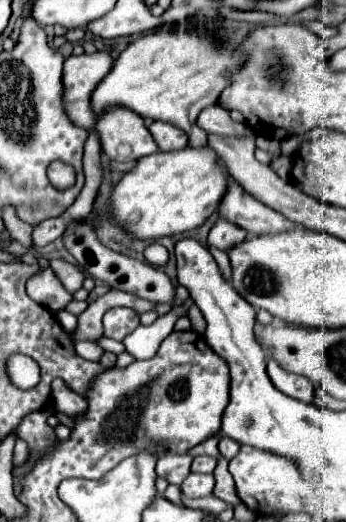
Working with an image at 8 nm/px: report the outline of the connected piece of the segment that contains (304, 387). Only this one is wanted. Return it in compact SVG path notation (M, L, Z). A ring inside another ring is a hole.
M268 359L266 371L268 371L270 381L272 381L284 395L288 395L288 397L292 397L292 399L298 399L298 401L304 401L304 403L312 403L315 392L312 381L306 381L306 377L282 369L276 359Z

